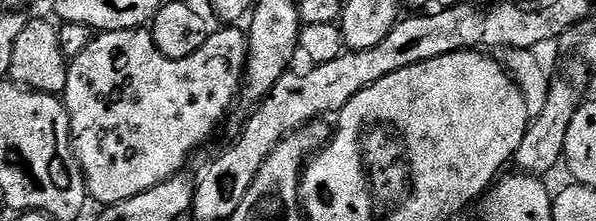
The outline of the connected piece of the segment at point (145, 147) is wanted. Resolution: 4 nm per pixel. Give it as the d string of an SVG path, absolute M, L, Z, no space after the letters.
M227 25L222 29L224 31L219 31L216 35L215 32L208 34L205 45L201 45L197 53L184 59L165 57L165 53L157 49L150 30L136 29L133 31L105 31L96 34L91 43L85 45L85 49L81 49L78 57L70 60L67 68L67 84L61 98L69 113L71 147L75 150L75 161L81 165L87 182L87 194L94 202L96 199L99 205L110 205L129 201L129 197L137 197L137 193L145 193L145 189L153 189L153 185L161 185L161 181L172 179L173 176L180 174L186 168L183 166L186 165L187 158L214 133L215 126L226 117L231 102L234 101L235 95L237 99L243 86L243 77L247 69L247 37L242 30L238 31L240 28L235 25Z

